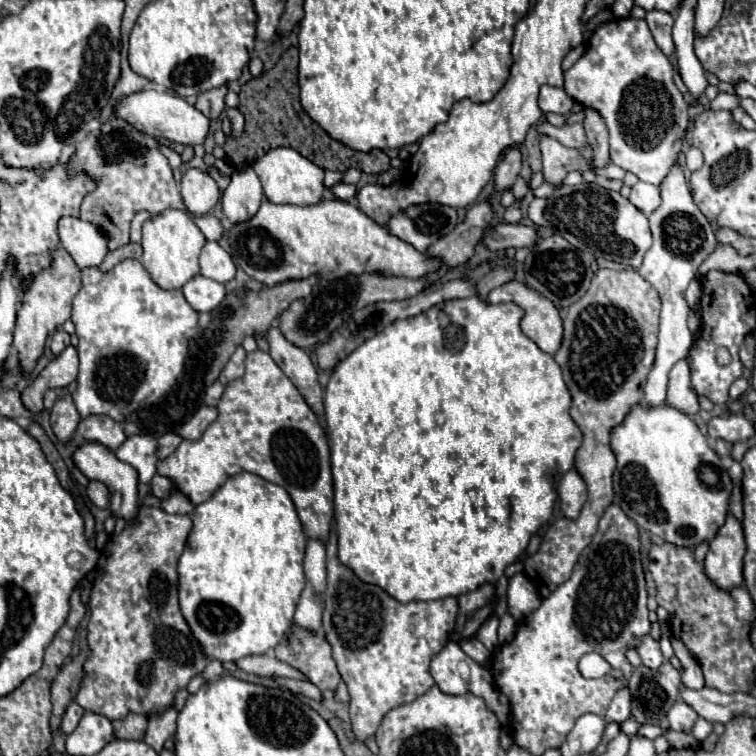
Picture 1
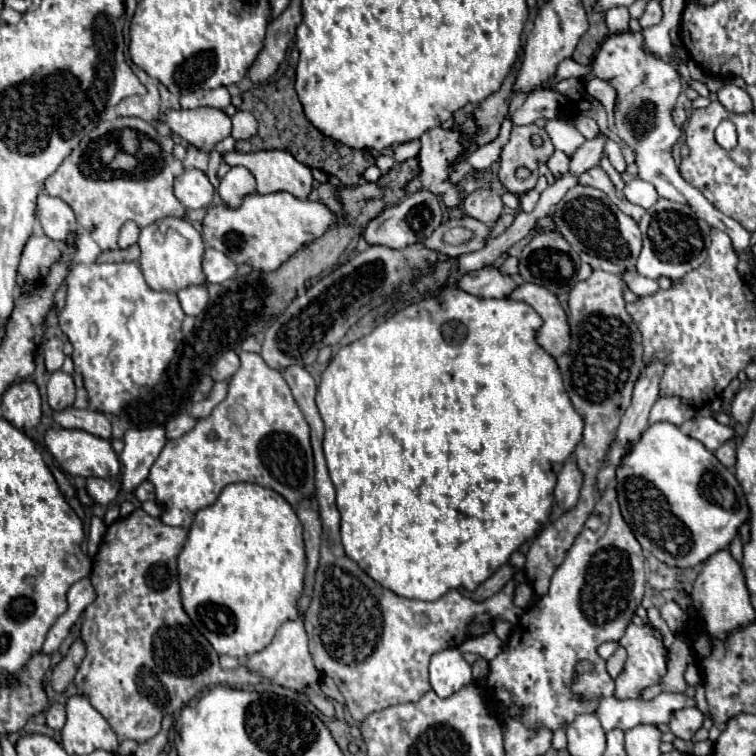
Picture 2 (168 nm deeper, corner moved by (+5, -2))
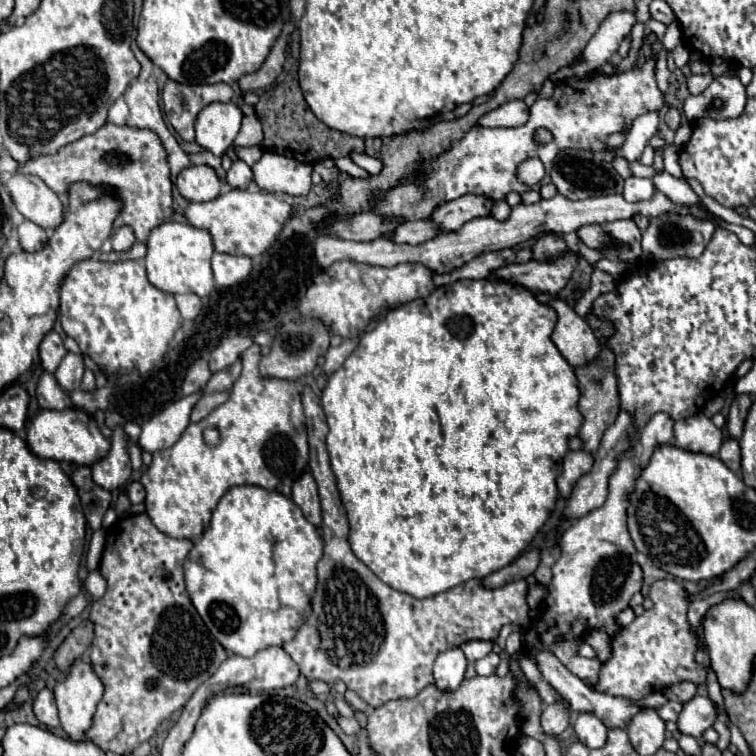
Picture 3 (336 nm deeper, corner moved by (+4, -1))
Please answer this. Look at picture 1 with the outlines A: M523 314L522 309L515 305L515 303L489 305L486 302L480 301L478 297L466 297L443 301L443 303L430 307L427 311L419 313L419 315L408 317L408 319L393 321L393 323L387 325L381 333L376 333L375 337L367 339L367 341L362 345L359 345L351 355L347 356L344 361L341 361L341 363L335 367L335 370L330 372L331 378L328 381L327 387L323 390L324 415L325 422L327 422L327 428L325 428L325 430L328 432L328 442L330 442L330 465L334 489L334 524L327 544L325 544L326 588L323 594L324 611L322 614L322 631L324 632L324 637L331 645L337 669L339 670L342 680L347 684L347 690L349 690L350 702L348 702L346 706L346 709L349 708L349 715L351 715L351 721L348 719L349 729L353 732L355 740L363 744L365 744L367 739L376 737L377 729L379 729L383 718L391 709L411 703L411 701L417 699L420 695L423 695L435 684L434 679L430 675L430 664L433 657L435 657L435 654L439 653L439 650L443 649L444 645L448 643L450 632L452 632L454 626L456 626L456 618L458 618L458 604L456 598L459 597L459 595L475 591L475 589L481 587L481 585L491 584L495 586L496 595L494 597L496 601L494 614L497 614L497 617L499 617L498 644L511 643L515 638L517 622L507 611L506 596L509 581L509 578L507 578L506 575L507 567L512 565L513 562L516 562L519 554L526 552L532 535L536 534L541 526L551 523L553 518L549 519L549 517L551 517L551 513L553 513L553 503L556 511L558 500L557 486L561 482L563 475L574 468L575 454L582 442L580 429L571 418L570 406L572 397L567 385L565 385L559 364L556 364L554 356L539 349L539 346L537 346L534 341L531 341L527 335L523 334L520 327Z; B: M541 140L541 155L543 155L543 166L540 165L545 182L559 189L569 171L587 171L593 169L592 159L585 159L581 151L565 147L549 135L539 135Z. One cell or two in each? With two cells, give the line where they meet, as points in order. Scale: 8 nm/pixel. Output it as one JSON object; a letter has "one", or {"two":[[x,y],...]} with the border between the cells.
{"A":{"two":[[333,528],[336,537],[336,557],[360,580],[380,586],[400,602],[456,597]]},"B":"one"}

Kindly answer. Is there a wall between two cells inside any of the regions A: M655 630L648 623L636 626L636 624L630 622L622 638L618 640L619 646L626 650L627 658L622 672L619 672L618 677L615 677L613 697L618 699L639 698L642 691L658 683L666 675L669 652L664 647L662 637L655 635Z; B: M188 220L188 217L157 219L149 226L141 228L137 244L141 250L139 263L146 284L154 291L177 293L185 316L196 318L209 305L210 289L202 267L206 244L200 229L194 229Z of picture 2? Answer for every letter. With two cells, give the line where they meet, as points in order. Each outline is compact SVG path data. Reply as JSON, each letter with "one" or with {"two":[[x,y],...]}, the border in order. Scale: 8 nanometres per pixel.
{"A":"one","B":{"two":[[206,285],[195,284],[185,286],[176,292]]}}

